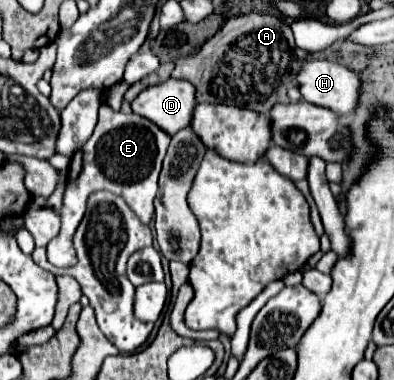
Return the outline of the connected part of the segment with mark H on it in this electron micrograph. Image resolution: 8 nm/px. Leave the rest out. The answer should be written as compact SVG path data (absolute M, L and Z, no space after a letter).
M310 59L308 63L304 63L302 71L296 77L296 83L300 87L300 93L302 93L304 101L328 107L336 113L354 113L354 109L358 105L358 99L360 99L360 89L362 89L360 73L356 73L354 69L350 69L342 63L316 61L316 59Z

